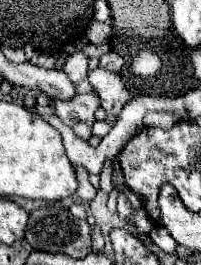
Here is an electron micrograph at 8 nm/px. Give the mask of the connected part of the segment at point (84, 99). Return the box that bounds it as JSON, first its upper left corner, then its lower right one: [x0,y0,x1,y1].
[53,91,99,139]

